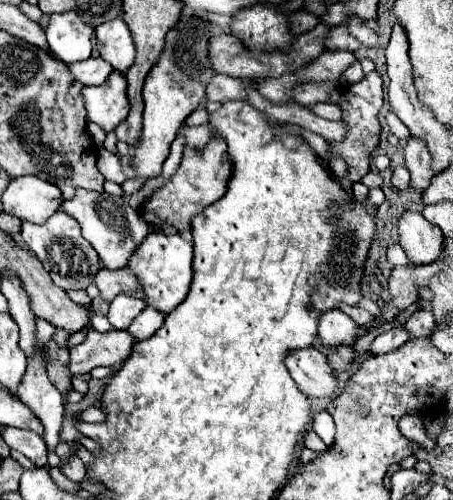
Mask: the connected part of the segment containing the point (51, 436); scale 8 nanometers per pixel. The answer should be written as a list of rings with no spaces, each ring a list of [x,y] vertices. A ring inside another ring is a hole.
[[[36,318],[36,322],[38,322],[38,330],[36,330],[36,334],[38,334],[38,358],[34,358],[34,362],[28,362],[26,374],[24,374],[22,382],[18,384],[16,396],[42,420],[42,424],[44,424],[44,436],[42,436],[42,438],[44,438],[44,442],[46,442],[48,450],[54,450],[56,444],[60,442],[60,440],[58,440],[58,432],[60,432],[60,424],[62,424],[64,406],[62,406],[62,396],[60,396],[60,392],[56,390],[56,386],[54,386],[54,384],[48,380],[48,376],[46,376],[44,346],[50,342],[50,338],[52,338],[52,334],[56,332],[56,328],[54,328],[50,322],[40,320],[40,318]]]

